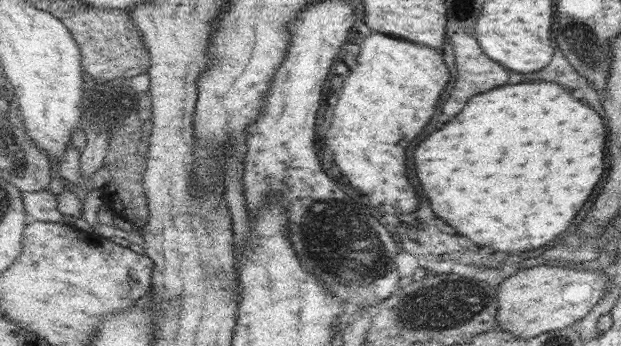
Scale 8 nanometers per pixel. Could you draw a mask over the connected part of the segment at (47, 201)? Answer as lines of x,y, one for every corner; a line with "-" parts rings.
50,189
21,192
25,214
29,219
53,223
65,223
64,215
59,211
57,195

